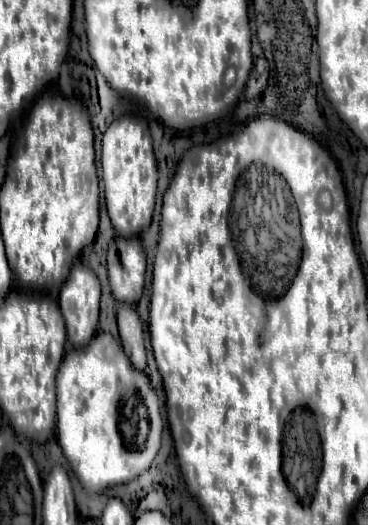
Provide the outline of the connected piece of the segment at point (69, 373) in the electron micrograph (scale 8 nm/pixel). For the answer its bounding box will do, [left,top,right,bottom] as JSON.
[56,333,163,493]

